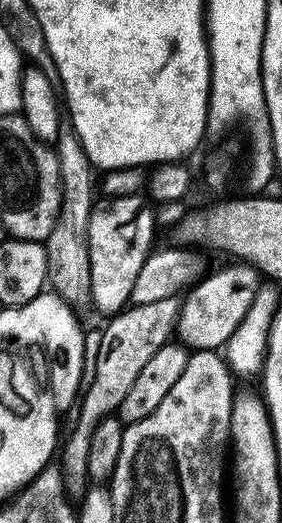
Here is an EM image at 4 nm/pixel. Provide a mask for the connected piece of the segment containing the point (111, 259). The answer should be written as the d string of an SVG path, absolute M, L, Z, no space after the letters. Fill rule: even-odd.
M140 195L114 197L105 200L105 205L97 204L88 217L91 308L100 313L115 315L131 302L134 279L150 252L152 232L158 229L153 206L144 205L143 200Z

